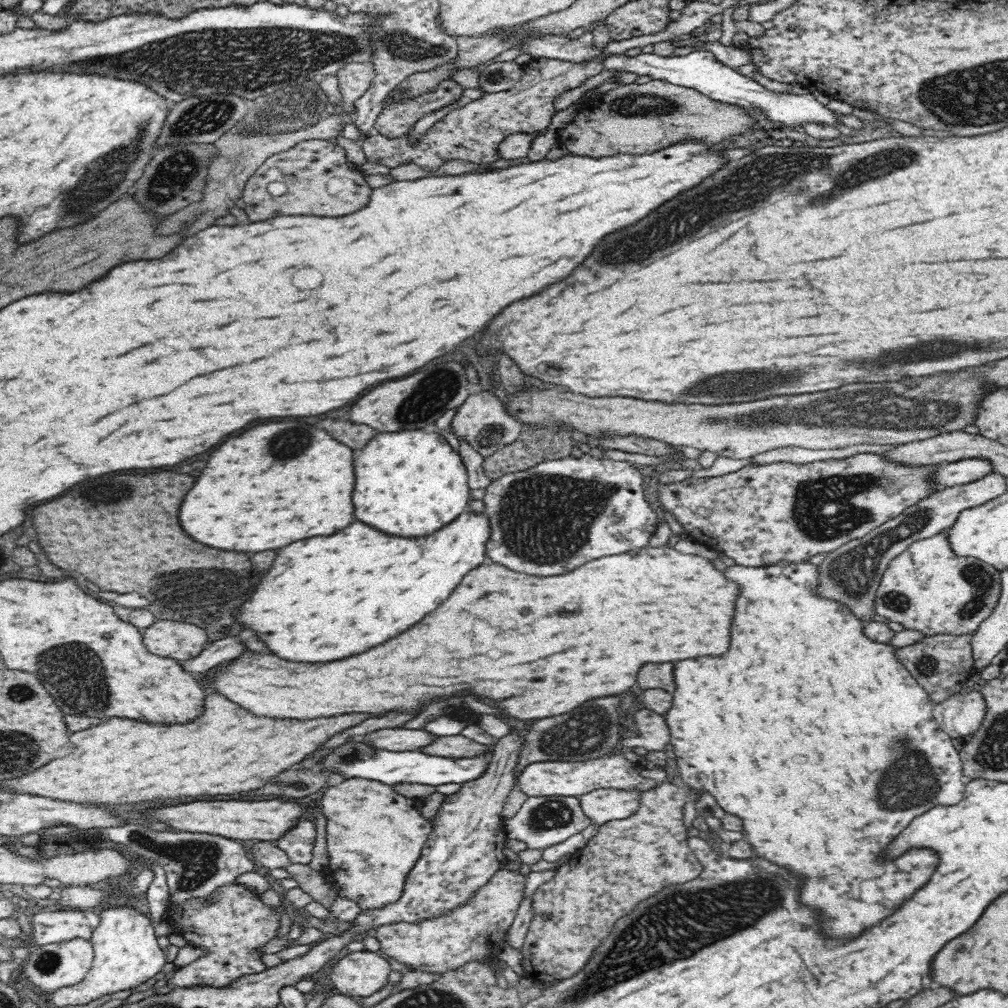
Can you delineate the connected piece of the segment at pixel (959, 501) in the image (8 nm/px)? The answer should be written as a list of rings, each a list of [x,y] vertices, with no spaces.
[[[992,472],[976,482],[940,488],[918,504],[906,507],[902,514],[874,528],[868,535],[850,539],[840,548],[824,553],[823,560],[816,566],[818,567],[818,594],[830,600],[844,602],[848,611],[860,616],[860,621],[872,621],[873,616],[876,615],[876,593],[888,563],[895,556],[906,552],[913,542],[934,536],[952,527],[962,510],[986,504],[989,500],[994,500],[994,497],[1004,494],[1007,491],[1004,478],[1004,475]]]

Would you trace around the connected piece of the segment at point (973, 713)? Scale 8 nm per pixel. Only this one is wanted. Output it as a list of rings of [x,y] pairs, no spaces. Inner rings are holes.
[[[980,691],[954,693],[933,708],[936,724],[951,739],[977,732],[985,714],[986,703]]]

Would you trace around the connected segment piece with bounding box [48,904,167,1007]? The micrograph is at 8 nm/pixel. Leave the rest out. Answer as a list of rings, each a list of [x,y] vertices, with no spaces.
[[[125,904],[98,906],[96,912],[98,926],[92,931],[90,938],[94,953],[92,968],[78,984],[50,994],[48,1000],[55,1007],[85,1005],[104,994],[134,988],[158,974],[166,964],[167,952],[158,945],[155,925],[148,915]]]

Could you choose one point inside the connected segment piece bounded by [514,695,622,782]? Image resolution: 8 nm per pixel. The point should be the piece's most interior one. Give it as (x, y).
(591, 730)

